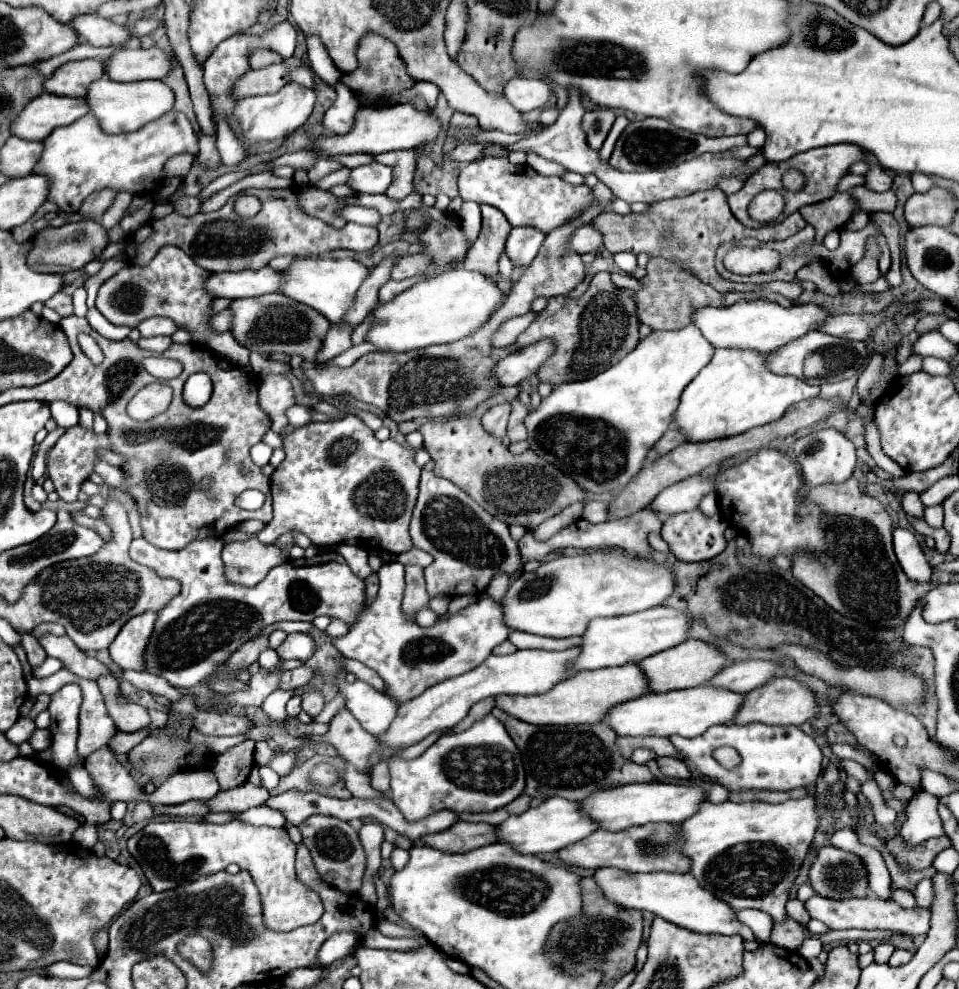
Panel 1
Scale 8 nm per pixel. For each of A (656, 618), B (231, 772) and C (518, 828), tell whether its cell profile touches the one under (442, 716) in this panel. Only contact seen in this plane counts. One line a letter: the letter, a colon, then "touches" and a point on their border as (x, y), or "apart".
A: touches (576, 658)
B: apart
C: apart

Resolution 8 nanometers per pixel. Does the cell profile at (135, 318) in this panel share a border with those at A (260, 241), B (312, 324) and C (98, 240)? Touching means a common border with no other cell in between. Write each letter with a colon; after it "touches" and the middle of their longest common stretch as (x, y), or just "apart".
A: touches (179, 248)
B: touches (239, 342)
C: apart

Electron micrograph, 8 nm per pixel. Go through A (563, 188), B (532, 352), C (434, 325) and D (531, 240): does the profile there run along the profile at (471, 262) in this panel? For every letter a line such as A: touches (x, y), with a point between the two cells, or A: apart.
A: touches (499, 210)
B: apart
C: touches (478, 272)
D: touches (507, 238)

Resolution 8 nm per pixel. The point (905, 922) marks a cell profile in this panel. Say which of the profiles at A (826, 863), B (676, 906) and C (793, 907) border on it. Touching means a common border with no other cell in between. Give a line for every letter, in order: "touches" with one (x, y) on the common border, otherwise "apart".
A: touches (839, 898)
B: apart
C: touches (807, 910)

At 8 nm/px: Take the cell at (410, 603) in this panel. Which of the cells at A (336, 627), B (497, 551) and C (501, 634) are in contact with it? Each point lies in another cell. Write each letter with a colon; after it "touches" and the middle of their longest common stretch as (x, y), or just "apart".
A: apart
B: touches (425, 584)
C: touches (402, 598)

